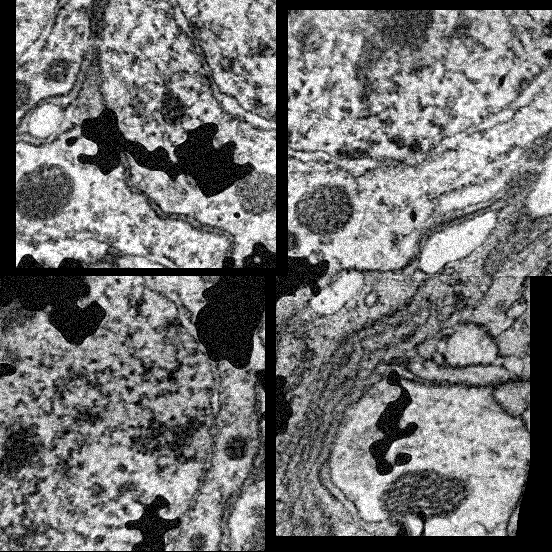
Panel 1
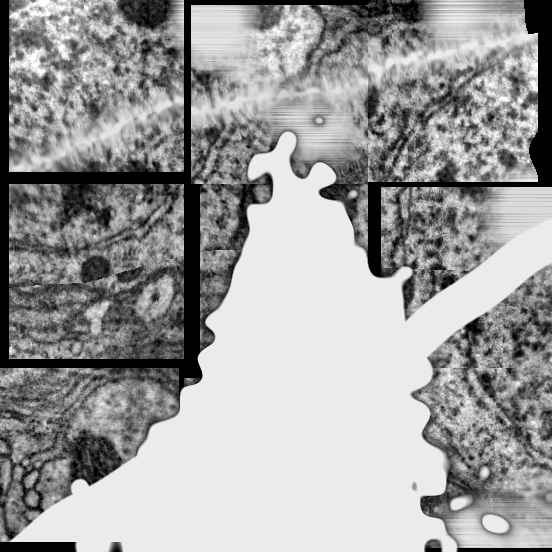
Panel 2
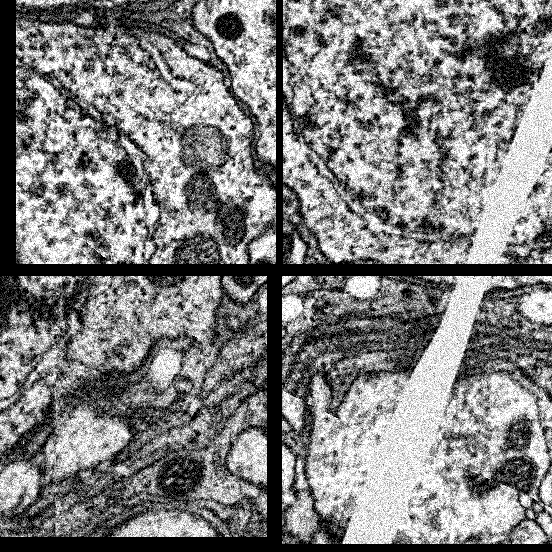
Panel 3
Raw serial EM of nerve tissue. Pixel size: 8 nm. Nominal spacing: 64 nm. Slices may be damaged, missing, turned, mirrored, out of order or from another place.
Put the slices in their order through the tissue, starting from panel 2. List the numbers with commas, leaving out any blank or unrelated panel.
2, 1, 3

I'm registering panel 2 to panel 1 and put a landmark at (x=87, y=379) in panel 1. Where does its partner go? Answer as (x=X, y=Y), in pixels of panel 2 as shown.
(x=97, y=94)

